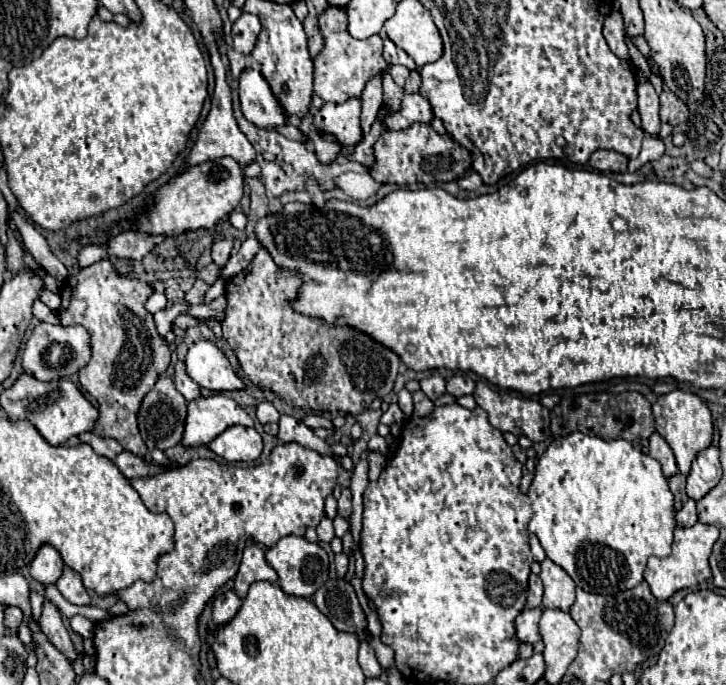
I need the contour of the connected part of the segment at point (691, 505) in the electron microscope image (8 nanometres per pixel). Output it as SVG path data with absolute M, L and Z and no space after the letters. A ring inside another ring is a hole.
M689 499L683 509L677 513L677 525L679 527L691 527L697 523L697 509L695 509L695 501Z

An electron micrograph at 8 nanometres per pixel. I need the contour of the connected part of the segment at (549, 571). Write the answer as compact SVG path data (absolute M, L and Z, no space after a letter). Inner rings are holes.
M545 559L541 563L541 573L539 573L545 593L543 593L543 607L545 609L565 609L569 611L573 601L575 601L575 583L567 575L563 567L553 563L551 559Z

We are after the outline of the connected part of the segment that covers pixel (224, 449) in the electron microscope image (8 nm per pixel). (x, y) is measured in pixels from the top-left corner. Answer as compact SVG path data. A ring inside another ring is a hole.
M233 425L207 445L225 461L255 461L263 453L263 439L253 427Z

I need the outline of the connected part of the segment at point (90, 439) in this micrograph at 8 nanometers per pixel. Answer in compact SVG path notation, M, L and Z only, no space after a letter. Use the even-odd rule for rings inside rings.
M87 431L87 433L81 433L79 439L83 443L87 443L87 445L91 445L95 449L95 453L99 453L99 455L103 455L107 459L113 459L117 453L121 453L121 445L111 437L99 437L99 435Z

